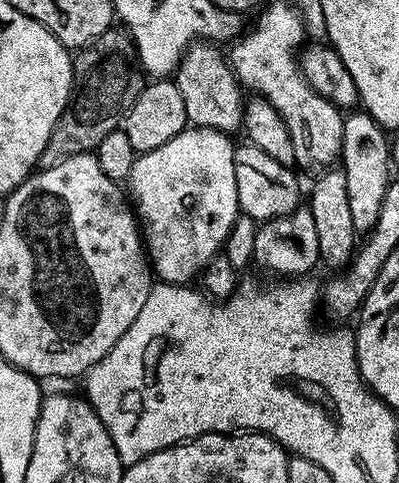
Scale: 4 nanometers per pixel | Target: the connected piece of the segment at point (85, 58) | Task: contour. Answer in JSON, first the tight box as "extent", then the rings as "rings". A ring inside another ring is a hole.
{"extent":[42,27,147,169],"rings":[[[110,27],[73,57],[73,89],[63,115],[51,131],[51,139],[43,151],[42,169],[55,167],[63,159],[80,153],[93,153],[111,131],[122,128],[129,108],[147,84],[146,74],[137,60],[137,48],[132,37],[121,27]]]}

